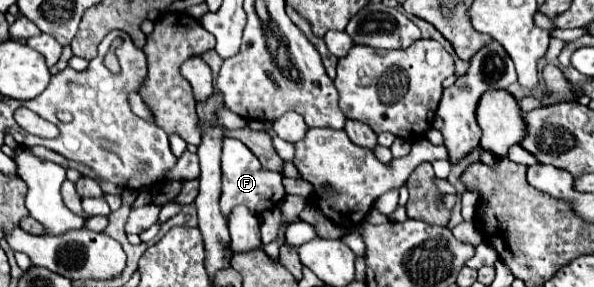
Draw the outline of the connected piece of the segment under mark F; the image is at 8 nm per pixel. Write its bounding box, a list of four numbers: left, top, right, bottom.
[221,138,285,218]

